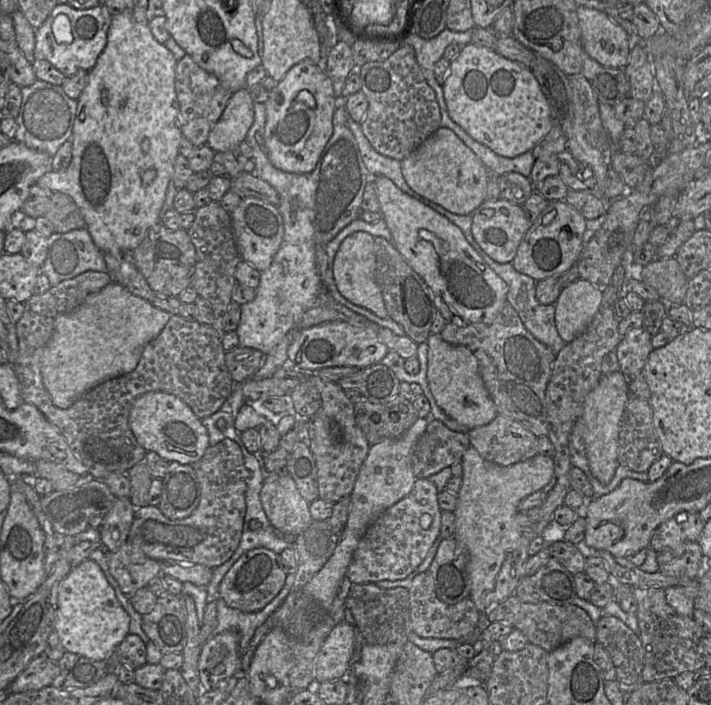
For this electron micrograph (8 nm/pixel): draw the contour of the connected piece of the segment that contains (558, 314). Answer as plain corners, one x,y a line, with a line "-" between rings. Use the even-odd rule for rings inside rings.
577,279
562,288
555,302
555,325
567,344
590,324
602,305
602,288
584,279

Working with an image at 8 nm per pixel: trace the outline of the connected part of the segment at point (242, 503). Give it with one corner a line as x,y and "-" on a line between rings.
224,439
210,446
196,464
201,488
198,507
187,518
167,518
158,506
137,508
127,542
137,545
149,558
200,564
214,569
227,562
238,549
247,509
248,469
240,444

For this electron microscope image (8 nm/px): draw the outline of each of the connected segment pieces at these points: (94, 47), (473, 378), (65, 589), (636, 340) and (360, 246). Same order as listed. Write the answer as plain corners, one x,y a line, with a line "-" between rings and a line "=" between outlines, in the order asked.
58,3
44,23
36,29
34,60
49,61
66,77
80,70
90,71
106,46
112,15
104,3
89,8
75,9
69,3
=
441,333
430,334
427,344
427,381
438,407
446,415
469,429
487,425
493,421
498,412
483,382
474,353
466,346
446,342
=
85,560
72,568
59,586
54,631
66,652
94,661
110,660
129,634
130,616
118,601
100,566
=
644,328
630,330
616,347
619,371
630,381
643,372
650,352
652,335
=
357,231
346,237
341,243
333,263
333,276
340,294
351,303
364,307
380,318
387,318
382,291
376,282
375,237
363,231

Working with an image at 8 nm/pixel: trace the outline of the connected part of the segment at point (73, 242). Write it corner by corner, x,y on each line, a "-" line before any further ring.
86,228
74,229
66,233
54,232
47,238
47,243
47,256
40,271
48,277
52,286
89,270
108,272
105,263
105,254
94,244

